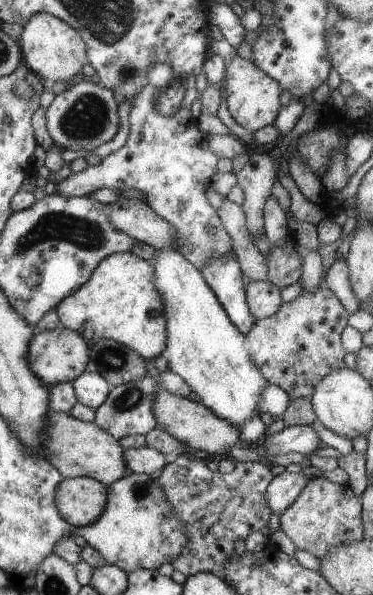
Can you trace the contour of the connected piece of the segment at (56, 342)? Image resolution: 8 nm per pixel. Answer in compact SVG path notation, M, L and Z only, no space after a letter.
M64 326L55 327L55 329L36 333L29 343L29 367L37 377L43 379L43 382L49 387L57 383L73 382L81 373L86 372L89 362L90 349L83 338L83 335L66 329Z

